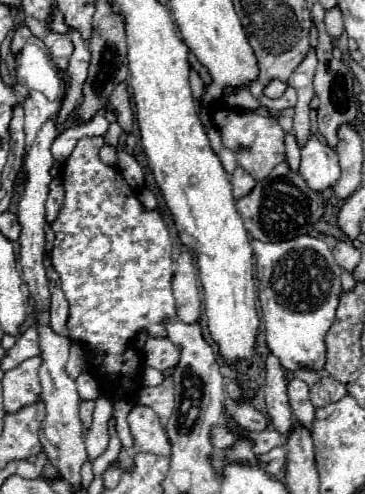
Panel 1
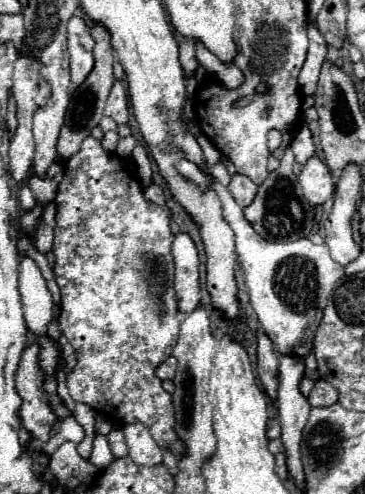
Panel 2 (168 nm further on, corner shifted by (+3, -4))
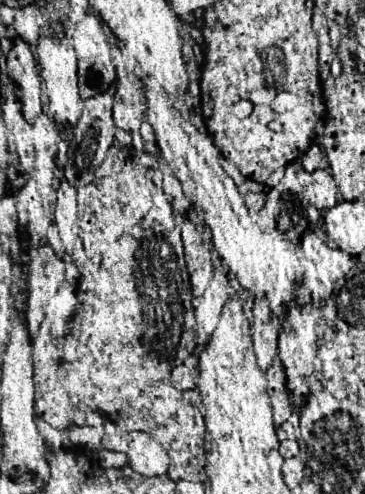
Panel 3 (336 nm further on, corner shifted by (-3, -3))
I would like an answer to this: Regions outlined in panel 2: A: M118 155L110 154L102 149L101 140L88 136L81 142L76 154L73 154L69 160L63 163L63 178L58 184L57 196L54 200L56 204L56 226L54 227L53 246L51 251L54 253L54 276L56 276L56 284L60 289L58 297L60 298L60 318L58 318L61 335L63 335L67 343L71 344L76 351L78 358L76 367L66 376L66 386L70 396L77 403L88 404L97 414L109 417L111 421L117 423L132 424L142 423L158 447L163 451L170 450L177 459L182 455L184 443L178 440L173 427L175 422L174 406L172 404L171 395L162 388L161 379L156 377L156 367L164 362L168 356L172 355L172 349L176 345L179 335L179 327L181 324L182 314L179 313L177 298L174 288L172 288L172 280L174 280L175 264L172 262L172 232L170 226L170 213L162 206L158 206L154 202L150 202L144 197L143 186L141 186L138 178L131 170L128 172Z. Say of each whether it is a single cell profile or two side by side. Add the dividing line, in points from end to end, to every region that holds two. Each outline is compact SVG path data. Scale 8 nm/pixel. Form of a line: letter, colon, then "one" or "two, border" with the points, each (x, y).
A: one

